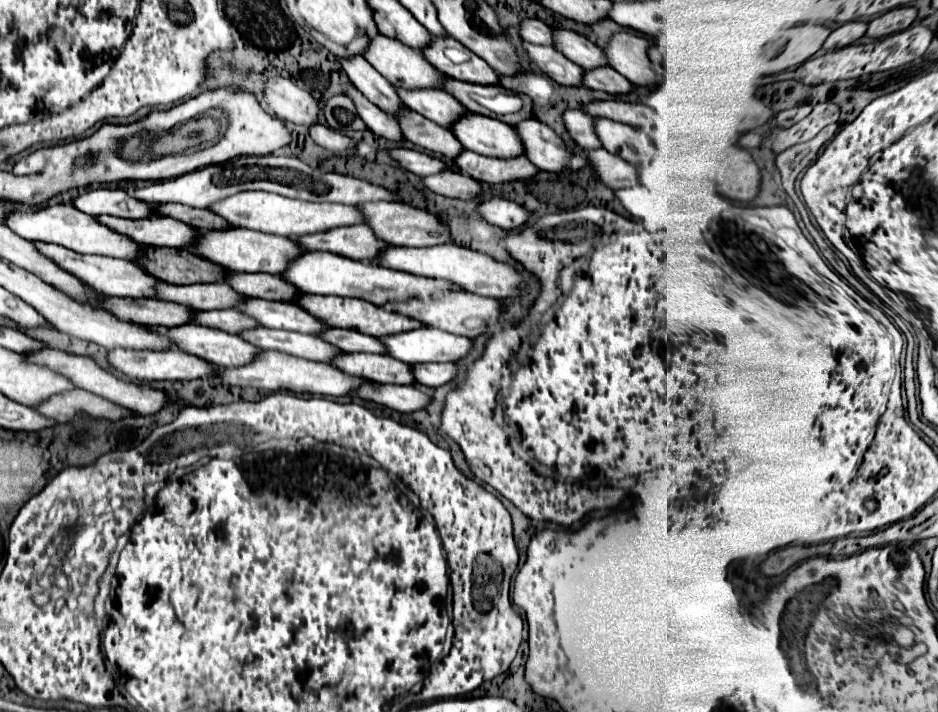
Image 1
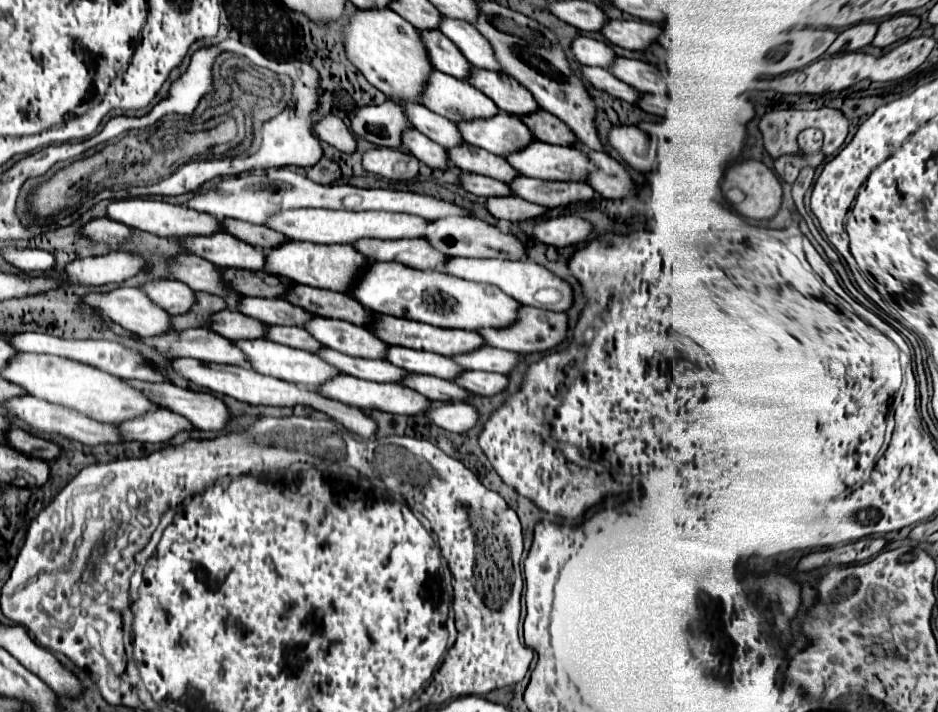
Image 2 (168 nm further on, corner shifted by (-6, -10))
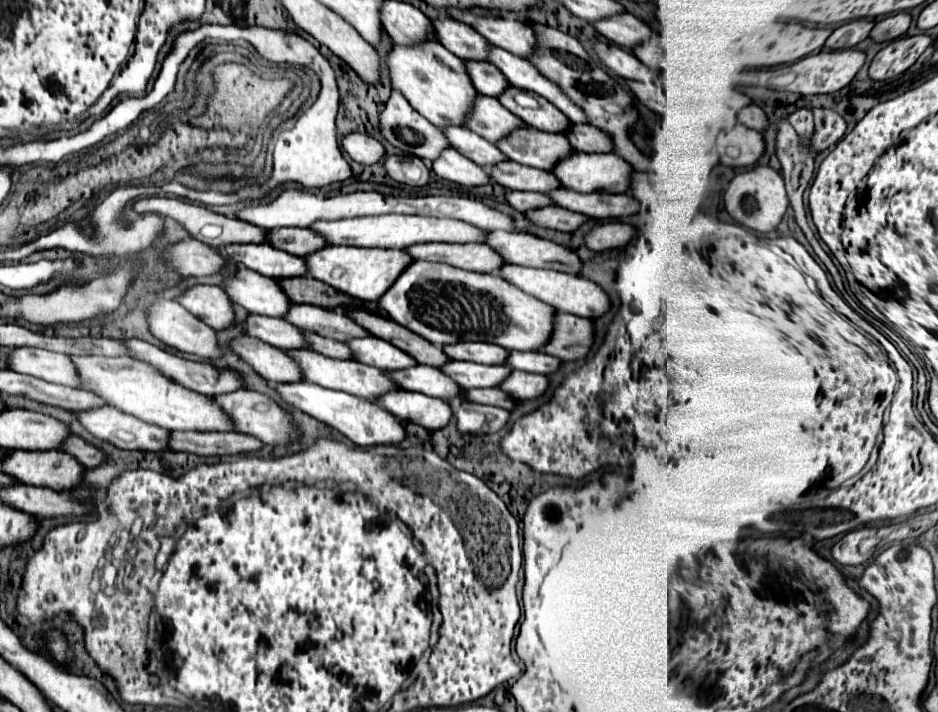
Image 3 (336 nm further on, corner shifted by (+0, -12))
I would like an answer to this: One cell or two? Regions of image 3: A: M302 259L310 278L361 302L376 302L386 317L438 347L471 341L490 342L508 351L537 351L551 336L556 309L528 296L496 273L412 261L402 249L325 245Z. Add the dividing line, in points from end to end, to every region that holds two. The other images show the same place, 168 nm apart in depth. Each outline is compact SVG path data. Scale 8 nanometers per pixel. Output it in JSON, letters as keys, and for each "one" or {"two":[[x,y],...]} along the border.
{"A":{"two":[[412,263],[400,273],[376,301]]}}

